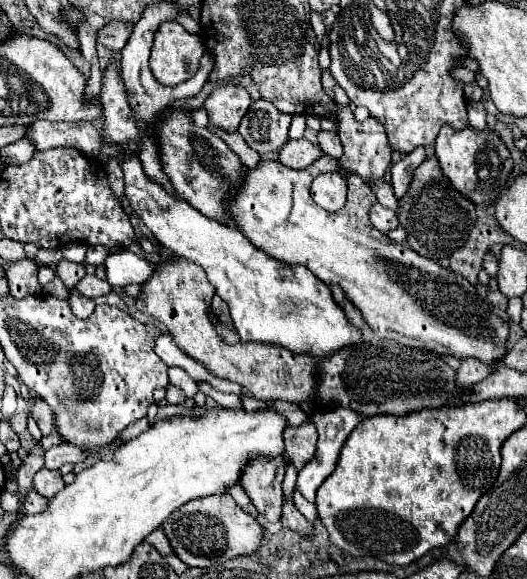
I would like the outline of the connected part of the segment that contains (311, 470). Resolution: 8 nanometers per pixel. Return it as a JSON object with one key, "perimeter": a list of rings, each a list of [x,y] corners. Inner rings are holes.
{"perimeter":[[[336,407],[336,409],[318,409],[314,415],[312,415],[312,421],[314,425],[318,427],[318,449],[314,453],[314,459],[310,459],[310,463],[306,463],[300,471],[298,471],[298,479],[296,479],[296,489],[308,499],[308,501],[314,501],[316,497],[316,491],[320,487],[320,483],[324,483],[324,479],[334,471],[336,467],[336,461],[338,461],[338,453],[346,441],[346,437],[352,433],[352,429],[362,421],[364,417],[354,411],[354,409],[348,409],[348,407]]]}

